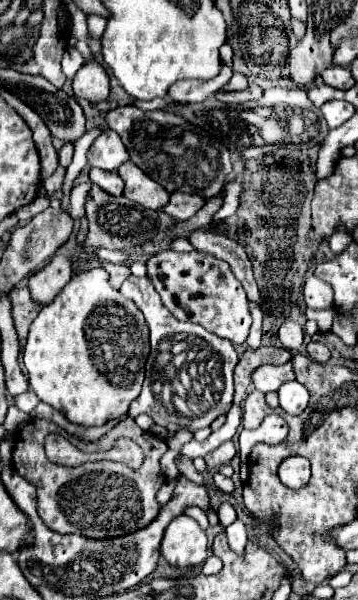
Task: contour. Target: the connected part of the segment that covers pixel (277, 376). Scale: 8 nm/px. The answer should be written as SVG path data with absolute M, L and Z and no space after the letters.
M287 361L283 365L261 365L251 373L253 387L261 393L277 391L283 383L293 381L293 379L295 379L295 373L293 373L291 361Z

